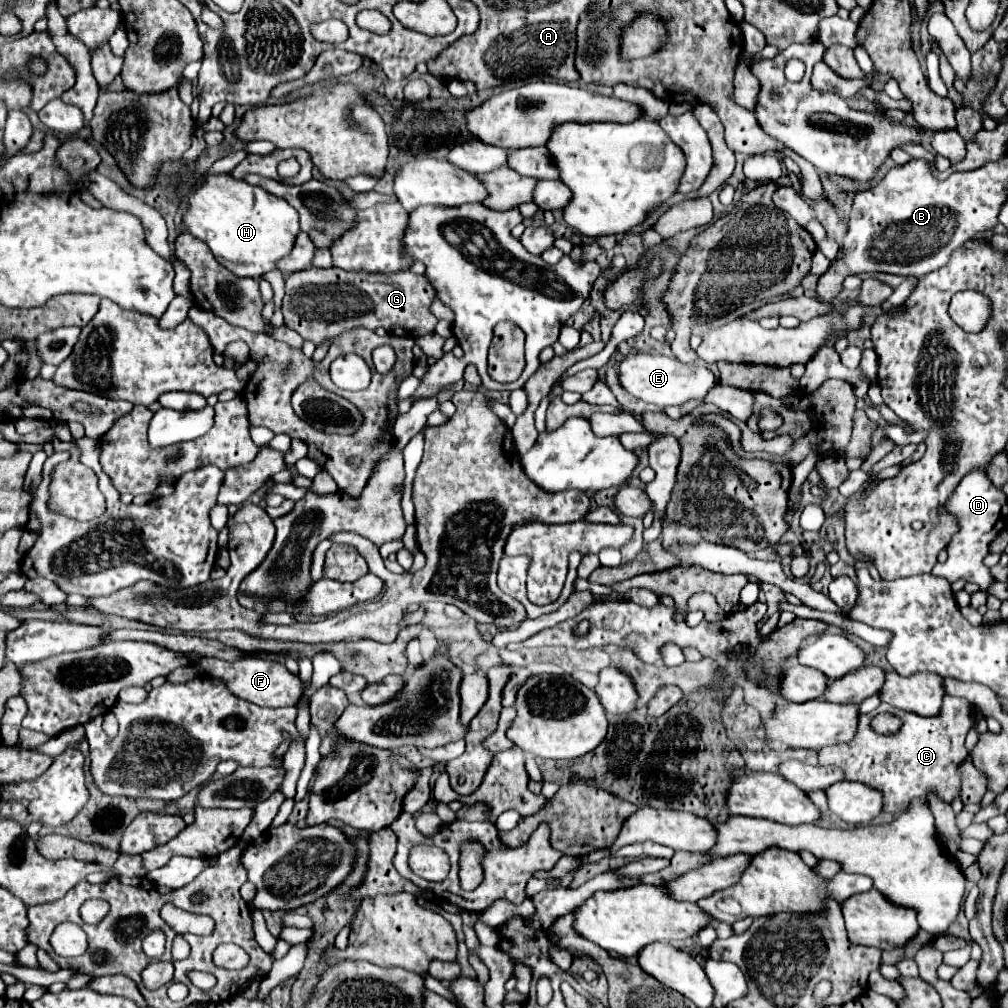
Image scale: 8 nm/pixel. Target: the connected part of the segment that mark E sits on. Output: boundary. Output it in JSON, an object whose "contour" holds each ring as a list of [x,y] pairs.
{"contour":[[[649,353],[627,355],[619,363],[619,373],[621,373],[621,385],[629,393],[633,393],[637,399],[643,399],[659,407],[667,407],[667,405],[679,407],[685,405],[687,401],[705,403],[707,393],[717,385],[713,371],[707,369],[707,365],[703,363],[681,363],[675,357],[661,357]]]}

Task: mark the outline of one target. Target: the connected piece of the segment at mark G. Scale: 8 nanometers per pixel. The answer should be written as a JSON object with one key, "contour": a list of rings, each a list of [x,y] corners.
{"contour":[[[309,267],[305,271],[291,273],[285,279],[283,317],[289,329],[297,331],[305,341],[315,343],[317,347],[325,339],[331,339],[355,327],[383,327],[391,335],[417,339],[427,333],[433,333],[437,325],[437,319],[431,313],[431,303],[435,299],[437,293],[433,285],[425,281],[425,275],[415,275],[413,271],[381,275],[343,271],[337,267]]]}

